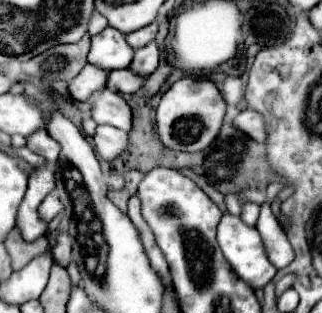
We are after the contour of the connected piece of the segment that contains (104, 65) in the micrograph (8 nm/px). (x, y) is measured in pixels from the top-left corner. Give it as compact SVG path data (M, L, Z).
M105 27L99 35L91 37L91 49L87 53L89 65L99 65L101 69L125 69L133 59L133 49L127 45L125 35L113 27Z

